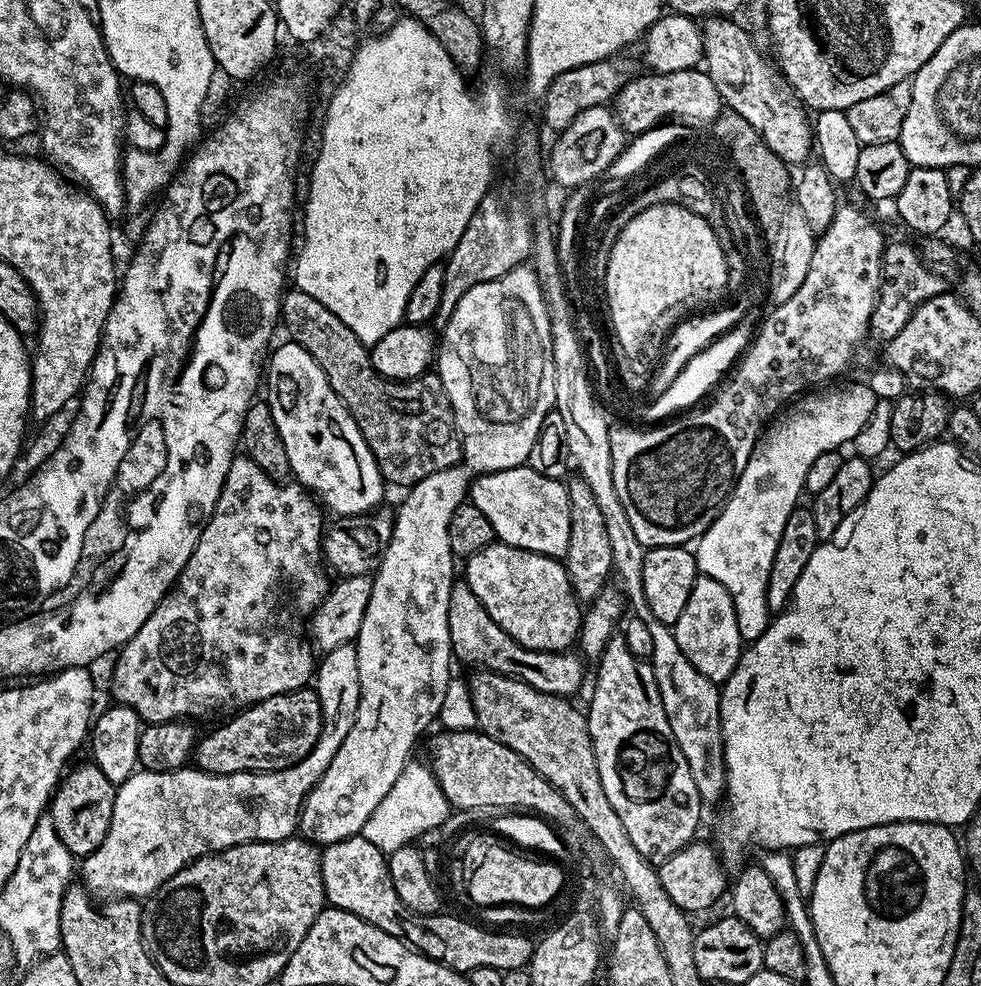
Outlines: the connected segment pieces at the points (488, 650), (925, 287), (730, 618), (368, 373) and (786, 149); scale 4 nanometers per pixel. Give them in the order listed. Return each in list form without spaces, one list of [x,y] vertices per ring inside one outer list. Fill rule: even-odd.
[[[467,582],[453,583],[448,625],[452,654],[459,663],[461,660],[464,664],[476,664],[472,666],[521,680],[534,686],[534,690],[565,698],[575,697],[575,692],[584,680],[585,661],[575,651],[539,652],[523,648],[518,641],[510,638],[510,634],[506,634],[506,630],[502,630],[502,626],[498,626],[498,622],[494,622],[494,618],[490,618],[490,614],[486,614],[482,602],[478,602],[474,590],[470,590]]]
[[[896,240],[885,243],[884,259],[882,261],[882,279],[880,293],[876,299],[876,309],[872,312],[870,332],[881,342],[887,342],[896,337],[898,330],[910,322],[914,310],[922,306],[930,298],[941,295],[945,291],[944,280],[932,268],[924,265],[925,257],[915,252],[908,244]]]
[[[697,575],[694,590],[690,590],[690,598],[674,626],[674,633],[678,646],[695,670],[719,686],[730,678],[730,674],[734,674],[740,664],[742,641],[738,634],[734,602],[730,594],[726,594],[726,586],[722,586],[722,582],[714,582],[714,578]]]
[[[293,287],[285,291],[280,302],[280,320],[282,328],[292,335],[289,336],[291,343],[300,344],[302,350],[306,350],[306,354],[310,354],[310,358],[314,358],[314,362],[322,366],[322,374],[326,374],[330,390],[338,394],[338,398],[354,418],[362,438],[374,454],[380,475],[389,485],[411,486],[430,474],[455,468],[461,463],[460,433],[456,430],[456,419],[439,375],[425,374],[415,376],[413,380],[387,380],[385,376],[379,376],[372,365],[369,345],[362,343],[358,334],[354,334],[354,330],[350,330],[350,326],[346,326],[346,322],[338,318],[338,314],[330,314],[330,310],[326,310],[326,306],[318,302],[318,298],[310,298],[310,294],[306,294],[301,288]]]
[[[722,16],[707,17],[703,21],[705,71],[729,111],[749,122],[786,164],[803,165],[814,150],[814,132],[809,115],[792,89],[778,77],[775,67],[760,54],[751,36],[734,21]]]

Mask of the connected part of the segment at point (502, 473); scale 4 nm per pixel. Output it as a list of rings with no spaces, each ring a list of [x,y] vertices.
[[[521,466],[477,475],[470,484],[470,502],[490,518],[496,540],[543,556],[563,557],[570,542],[570,502],[567,487],[532,468]]]

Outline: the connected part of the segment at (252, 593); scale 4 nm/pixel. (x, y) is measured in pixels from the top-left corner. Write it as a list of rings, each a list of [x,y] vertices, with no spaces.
[[[233,456],[216,509],[204,524],[180,579],[115,657],[111,699],[133,708],[141,721],[162,724],[208,716],[219,708],[243,710],[266,698],[299,692],[313,679],[314,648],[306,639],[306,621],[330,589],[330,581],[320,573],[326,519],[307,488],[284,483],[288,482],[265,474],[250,457]]]

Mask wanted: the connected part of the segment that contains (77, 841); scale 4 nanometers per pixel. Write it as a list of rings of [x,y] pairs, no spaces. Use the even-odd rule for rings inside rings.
[[[85,762],[74,768],[63,777],[62,783],[57,787],[50,801],[50,815],[54,830],[58,830],[58,838],[62,838],[62,846],[66,846],[73,857],[83,858],[102,846],[102,840],[110,830],[117,785],[112,784],[110,778],[106,778],[106,774],[102,774],[102,770],[98,770],[94,763]]]

